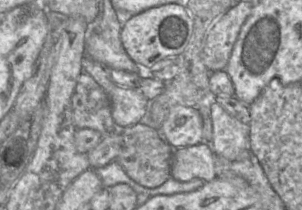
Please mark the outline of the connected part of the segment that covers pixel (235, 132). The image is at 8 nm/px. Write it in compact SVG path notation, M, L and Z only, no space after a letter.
M217 102L210 106L212 138L210 147L215 156L229 161L236 160L249 150L248 125L244 125L225 111Z

